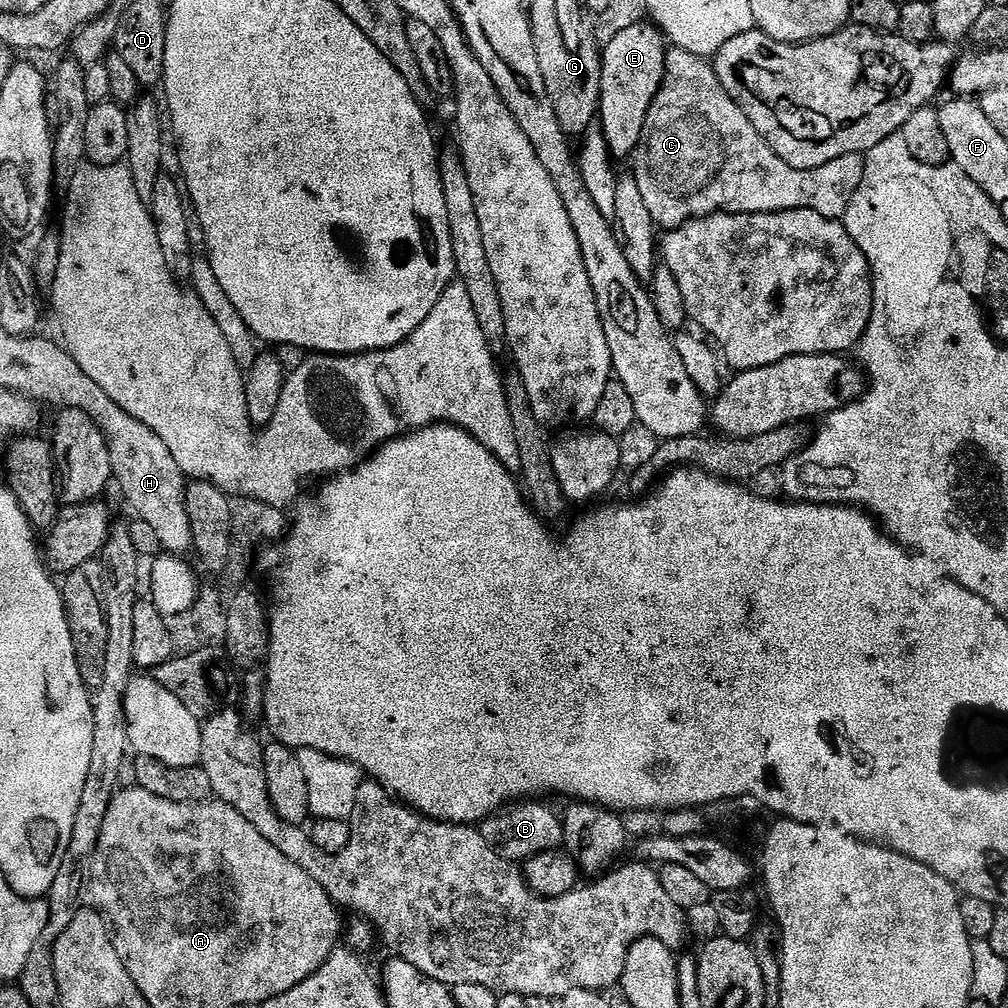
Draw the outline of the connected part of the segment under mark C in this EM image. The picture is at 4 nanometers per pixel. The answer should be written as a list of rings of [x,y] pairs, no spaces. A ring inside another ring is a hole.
[[[675,46],[668,48],[662,86],[650,106],[650,114],[646,114],[642,138],[630,163],[650,218],[664,230],[715,212],[785,212],[809,208],[823,216],[840,218],[864,177],[864,156],[859,152],[834,158],[834,162],[826,162],[826,166],[811,168],[808,172],[782,162],[770,150],[766,138],[754,130],[750,118],[742,114],[734,98],[722,90],[715,67],[705,57]]]

